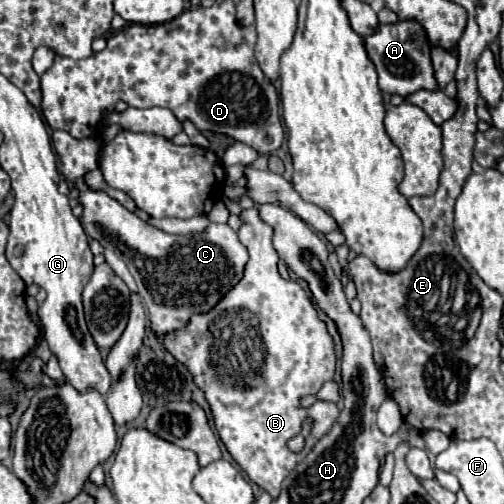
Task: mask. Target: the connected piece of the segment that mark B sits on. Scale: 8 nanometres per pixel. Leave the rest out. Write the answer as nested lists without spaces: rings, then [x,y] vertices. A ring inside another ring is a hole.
[[[257,206],[241,212],[241,228],[237,230],[241,244],[249,250],[249,262],[245,266],[243,280],[207,314],[197,314],[181,330],[165,336],[165,348],[183,362],[193,374],[195,384],[205,392],[211,406],[215,428],[221,442],[227,446],[233,460],[243,472],[273,498],[279,496],[283,478],[311,452],[319,438],[333,426],[339,416],[339,408],[333,402],[315,402],[311,408],[301,406],[301,398],[317,394],[317,390],[329,382],[335,374],[333,338],[325,324],[317,318],[317,310],[309,300],[309,294],[291,280],[283,280],[277,272],[277,252],[273,248],[273,228],[259,216]],[[311,416],[315,420],[311,434],[305,438],[301,452],[291,452],[287,442],[301,434],[303,420]]]

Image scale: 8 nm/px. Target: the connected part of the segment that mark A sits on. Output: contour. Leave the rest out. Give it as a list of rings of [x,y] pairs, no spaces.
[[[399,20],[395,24],[379,26],[373,36],[365,36],[365,50],[379,74],[379,88],[387,94],[401,94],[403,98],[417,90],[437,90],[431,66],[431,46],[425,30],[415,20]]]

